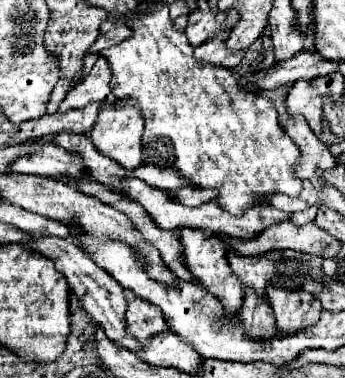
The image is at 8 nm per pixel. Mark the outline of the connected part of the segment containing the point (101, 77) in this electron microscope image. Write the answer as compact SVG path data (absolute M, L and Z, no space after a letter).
M100 55L98 61L94 63L90 75L86 79L82 79L80 83L76 83L76 87L72 87L66 93L58 111L64 113L68 109L84 109L88 103L94 103L94 101L114 103L116 97L112 95L112 89L109 86L111 77L109 63Z

